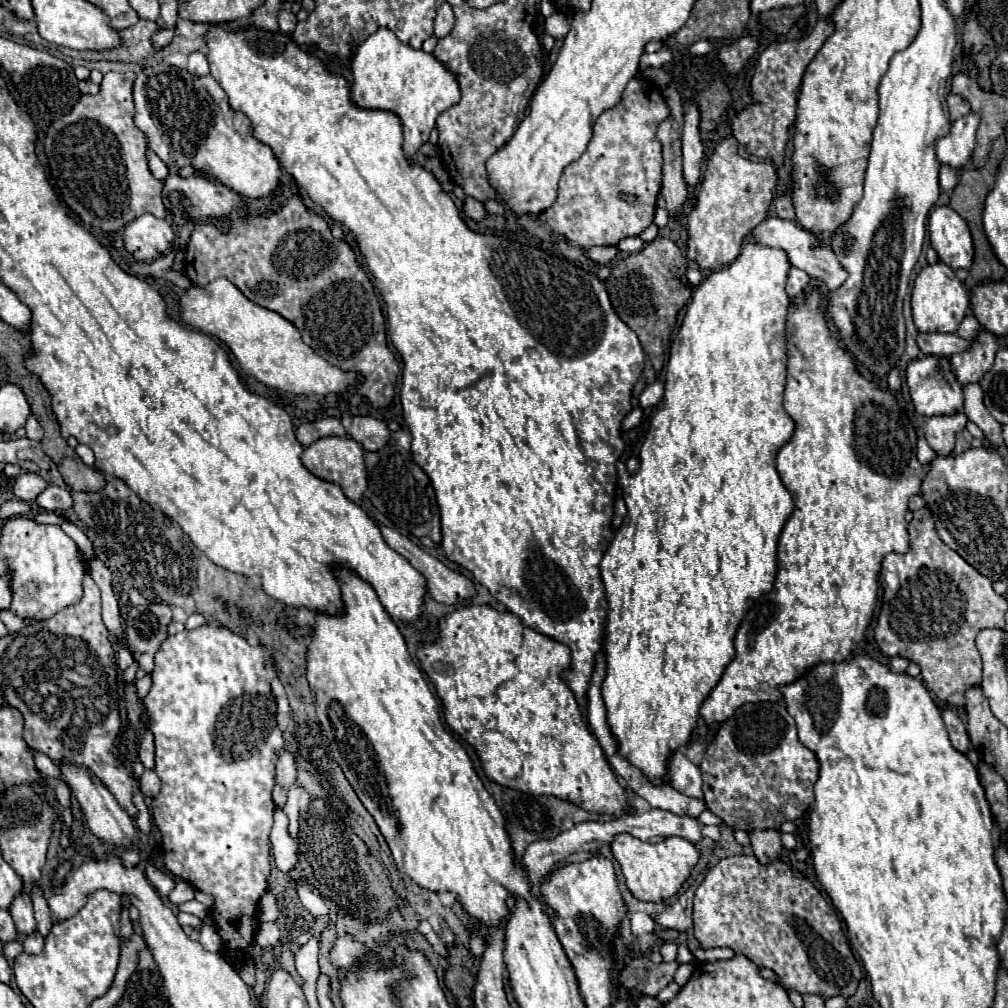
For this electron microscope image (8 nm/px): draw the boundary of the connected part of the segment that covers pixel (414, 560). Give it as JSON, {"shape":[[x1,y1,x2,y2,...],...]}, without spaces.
{"shape":[[381,527,381,533,387,545,397,553,401,553,427,579,429,597,433,597,435,601,445,605,455,605,459,601,465,601,477,595,475,585,469,577,449,569,447,565,443,565,433,555,425,553,419,545,415,545,411,539,401,535,399,531,391,527]]}

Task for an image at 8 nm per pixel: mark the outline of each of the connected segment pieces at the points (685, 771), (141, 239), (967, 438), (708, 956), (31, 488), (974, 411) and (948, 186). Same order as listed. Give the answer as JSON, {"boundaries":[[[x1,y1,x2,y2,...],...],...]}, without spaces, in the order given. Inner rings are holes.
{"boundaries":[[[681,749,673,751,669,761,667,761,667,777,669,777,669,783,689,795,689,797,697,797,701,799,703,797,703,791,701,791,701,785,703,785,703,779,701,779,701,769,697,765,693,765,683,753]],[[141,215,133,223,129,223,123,231,125,249,137,261,153,261,173,247,173,229,165,219,157,219,155,215]],[[961,429,959,433,957,433,957,441,955,441,955,455,959,455,959,453,963,453,963,451,967,451,969,449,969,445,971,445,971,435,969,435,969,431,967,429]],[[695,949,693,957,695,963,705,963,705,961,715,961,715,959,731,959,735,953,731,949]],[[21,473,21,475,15,479,13,493,15,493,17,499,31,503,31,501,37,499,37,495,39,495,41,491,45,491,47,485,49,485,49,483,47,483,41,475,37,475,37,473]],[[971,383,971,385,965,385,963,387,963,393,965,393,965,407,963,407,963,413,967,415,969,421,973,421,983,433,985,433,985,439,999,447,1003,445,1003,427,1001,423,997,423,991,413,985,409,983,405,983,391,979,387,979,383]],[[943,165,941,173,939,173,939,185,941,185,943,191,953,191,955,185,957,185,957,171]]]}

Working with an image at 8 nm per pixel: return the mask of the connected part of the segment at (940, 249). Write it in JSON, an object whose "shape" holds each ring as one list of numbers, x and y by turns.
{"shape":[[933,207,929,213,929,239,939,261,951,269,969,269,973,263,973,241,965,219,951,207]]}

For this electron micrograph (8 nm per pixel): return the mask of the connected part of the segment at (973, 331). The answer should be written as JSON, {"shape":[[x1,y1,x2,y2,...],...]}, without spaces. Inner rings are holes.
{"shape":[[967,315,957,329,957,335,963,339,973,339,977,333,979,333,979,321,973,315]]}

